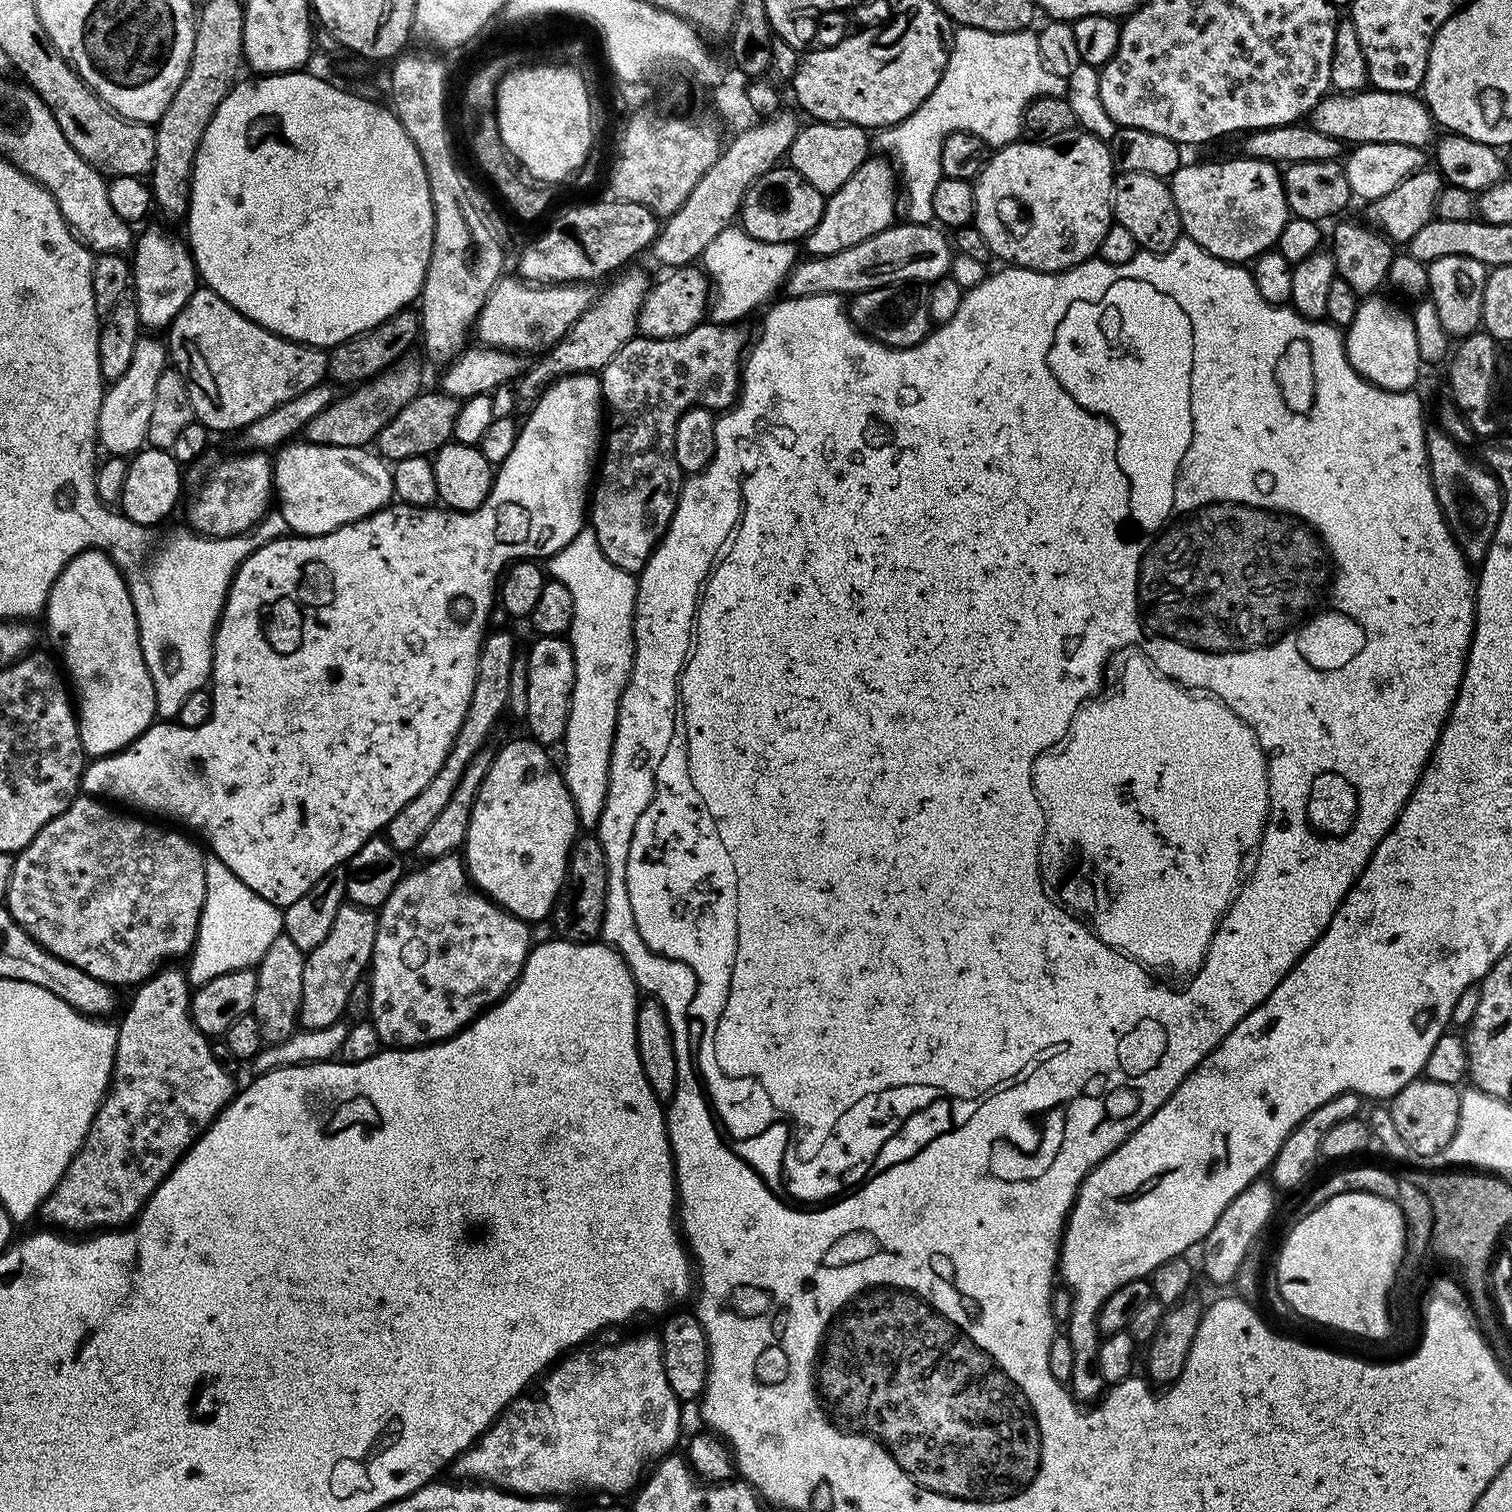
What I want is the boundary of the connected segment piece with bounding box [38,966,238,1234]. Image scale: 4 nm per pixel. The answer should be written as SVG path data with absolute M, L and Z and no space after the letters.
M165 966L160 971L155 972L150 979L145 980L143 984L135 989L132 1001L128 1004L128 1009L124 1012L124 1017L118 1020L116 1030L116 1053L114 1054L114 1066L112 1067L112 1083L108 1089L108 1095L100 1104L98 1114L82 1142L82 1146L76 1152L76 1156L70 1162L70 1166L62 1174L58 1186L50 1193L40 1205L38 1213L39 1219L44 1219L45 1225L51 1226L56 1230L63 1230L68 1234L92 1234L97 1230L120 1230L125 1226L131 1225L132 1221L140 1215L144 1208L144 1203L158 1190L158 1186L174 1170L174 1166L183 1158L188 1151L192 1149L192 1144L202 1135L206 1129L213 1124L224 1108L232 1101L233 1096L238 1091L238 1085L235 1084L233 1077L218 1062L214 1062L212 1053L212 1044L209 1037L203 1036L194 1026L192 1021L192 1009L190 1007L190 981L183 971L180 972L171 966Z

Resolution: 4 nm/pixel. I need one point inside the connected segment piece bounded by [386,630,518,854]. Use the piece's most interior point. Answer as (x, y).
(490, 699)

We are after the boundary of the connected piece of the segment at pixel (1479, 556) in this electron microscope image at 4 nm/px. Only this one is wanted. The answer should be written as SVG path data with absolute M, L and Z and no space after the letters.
M1432 426L1424 433L1424 445L1428 451L1428 466L1432 474L1432 489L1440 503L1440 509L1444 511L1444 521L1448 523L1448 529L1460 546L1460 551L1464 553L1464 559L1469 565L1476 566L1483 561L1488 552L1490 542L1496 533L1496 527L1500 521L1500 512L1504 508L1504 493L1502 485L1495 475L1483 463L1475 464L1467 456L1465 449L1457 444L1440 430L1439 427Z

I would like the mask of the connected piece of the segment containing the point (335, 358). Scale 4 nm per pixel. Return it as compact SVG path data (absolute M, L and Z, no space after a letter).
M412 310L395 312L378 326L374 326L354 338L350 338L346 342L334 345L328 352L328 376L337 385L339 385L338 383L348 384L347 386L367 384L368 381L379 376L380 373L387 372L396 361L405 359L407 352L404 351L415 340L417 343L420 339L419 315Z

